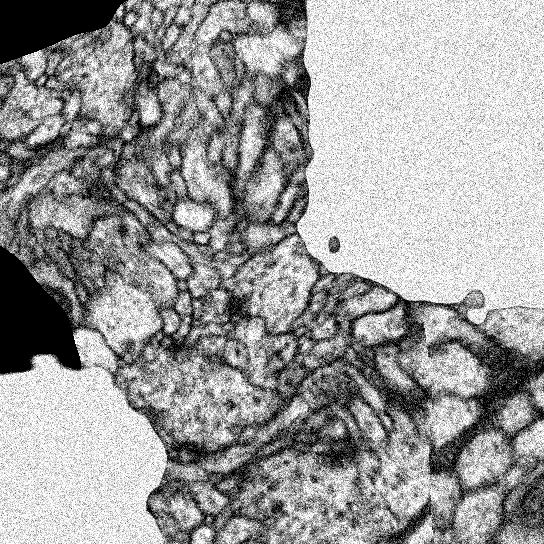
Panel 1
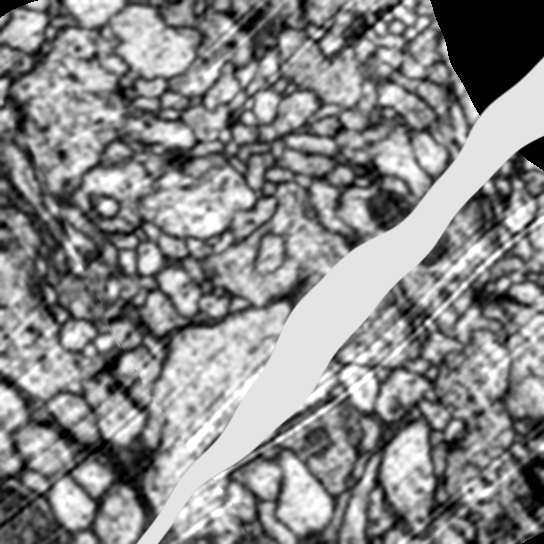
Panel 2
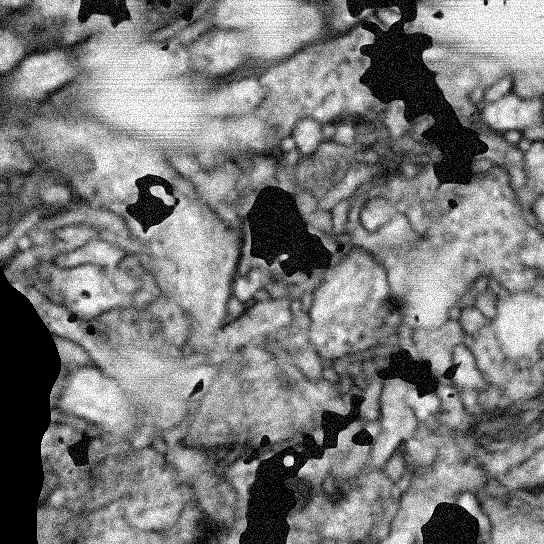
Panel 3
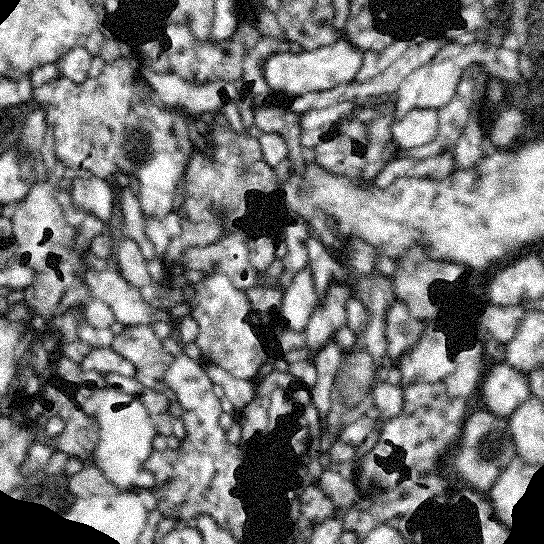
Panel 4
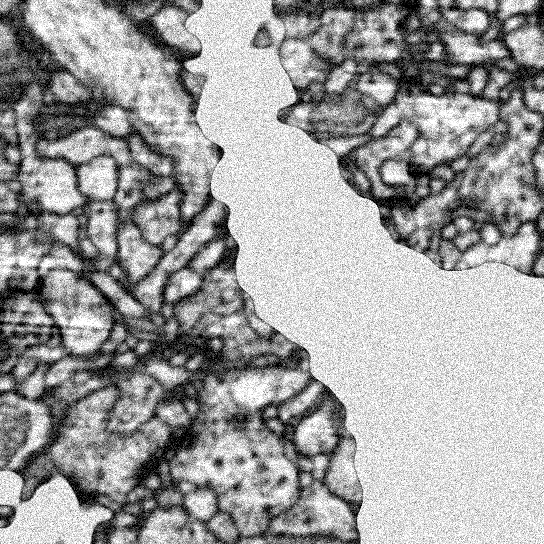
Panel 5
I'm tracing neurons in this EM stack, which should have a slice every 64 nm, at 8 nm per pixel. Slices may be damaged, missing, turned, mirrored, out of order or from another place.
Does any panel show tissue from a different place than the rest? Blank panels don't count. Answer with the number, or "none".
none

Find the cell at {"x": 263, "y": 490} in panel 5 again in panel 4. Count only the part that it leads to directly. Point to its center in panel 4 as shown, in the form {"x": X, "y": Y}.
{"x": 116, "y": 120}

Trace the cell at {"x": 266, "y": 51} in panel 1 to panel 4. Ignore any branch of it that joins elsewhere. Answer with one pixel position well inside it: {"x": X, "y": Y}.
{"x": 93, "y": 195}

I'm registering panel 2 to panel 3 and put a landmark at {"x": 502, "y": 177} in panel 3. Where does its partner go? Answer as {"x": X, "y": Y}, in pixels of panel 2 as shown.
{"x": 14, "y": 91}

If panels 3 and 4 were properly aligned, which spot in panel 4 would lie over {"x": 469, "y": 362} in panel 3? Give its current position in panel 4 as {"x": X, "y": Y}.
{"x": 119, "y": 371}

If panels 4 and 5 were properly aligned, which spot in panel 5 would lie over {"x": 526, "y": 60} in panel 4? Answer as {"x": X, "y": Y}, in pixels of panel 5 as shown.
{"x": 16, "y": 101}

